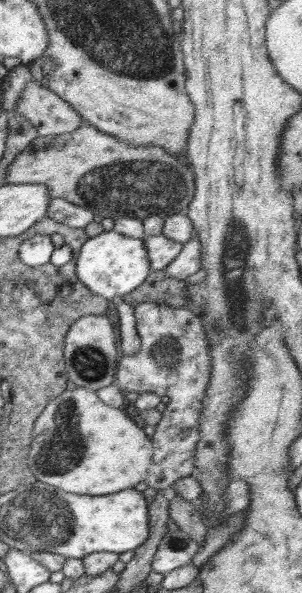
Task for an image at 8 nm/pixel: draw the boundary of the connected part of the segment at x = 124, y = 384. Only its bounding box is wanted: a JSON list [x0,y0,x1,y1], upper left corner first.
[115,302,211,492]

